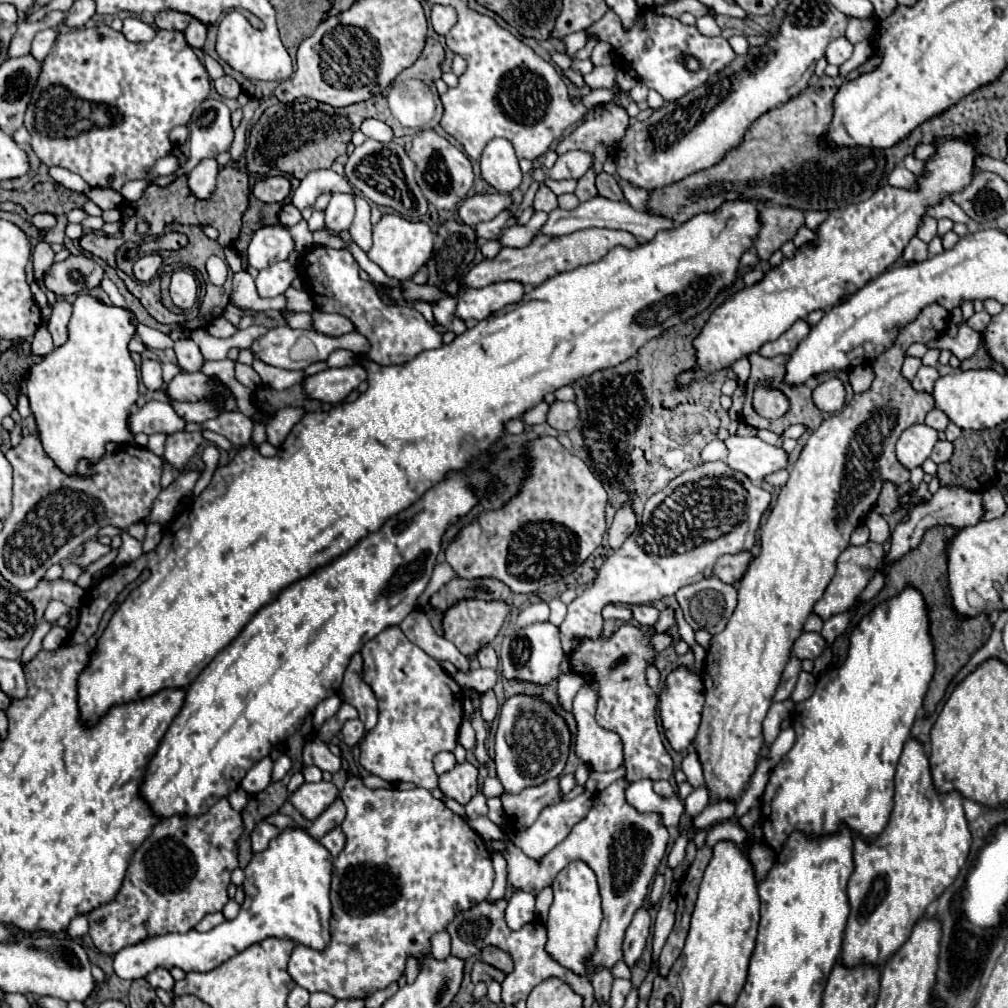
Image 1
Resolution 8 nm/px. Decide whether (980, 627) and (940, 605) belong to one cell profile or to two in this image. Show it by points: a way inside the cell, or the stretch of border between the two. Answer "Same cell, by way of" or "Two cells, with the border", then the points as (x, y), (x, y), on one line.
Same cell, by way of (960, 627)

